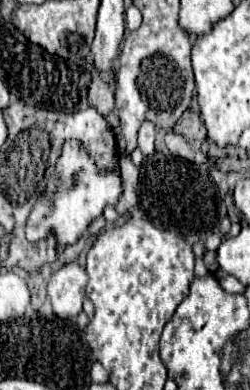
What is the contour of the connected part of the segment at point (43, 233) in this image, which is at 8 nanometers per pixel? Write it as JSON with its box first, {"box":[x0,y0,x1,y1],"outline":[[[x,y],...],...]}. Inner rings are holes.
{"box":[27,141,123,247],"outline":[[[67,141],[63,145],[63,155],[57,159],[55,175],[45,191],[43,197],[35,203],[35,209],[29,215],[27,221],[27,241],[37,243],[41,239],[47,239],[49,235],[55,237],[57,247],[69,247],[73,245],[87,225],[99,217],[105,209],[105,205],[115,205],[119,195],[123,191],[119,167],[115,167],[107,175],[99,175],[95,171],[95,165],[87,155],[83,155],[77,141]]]}

